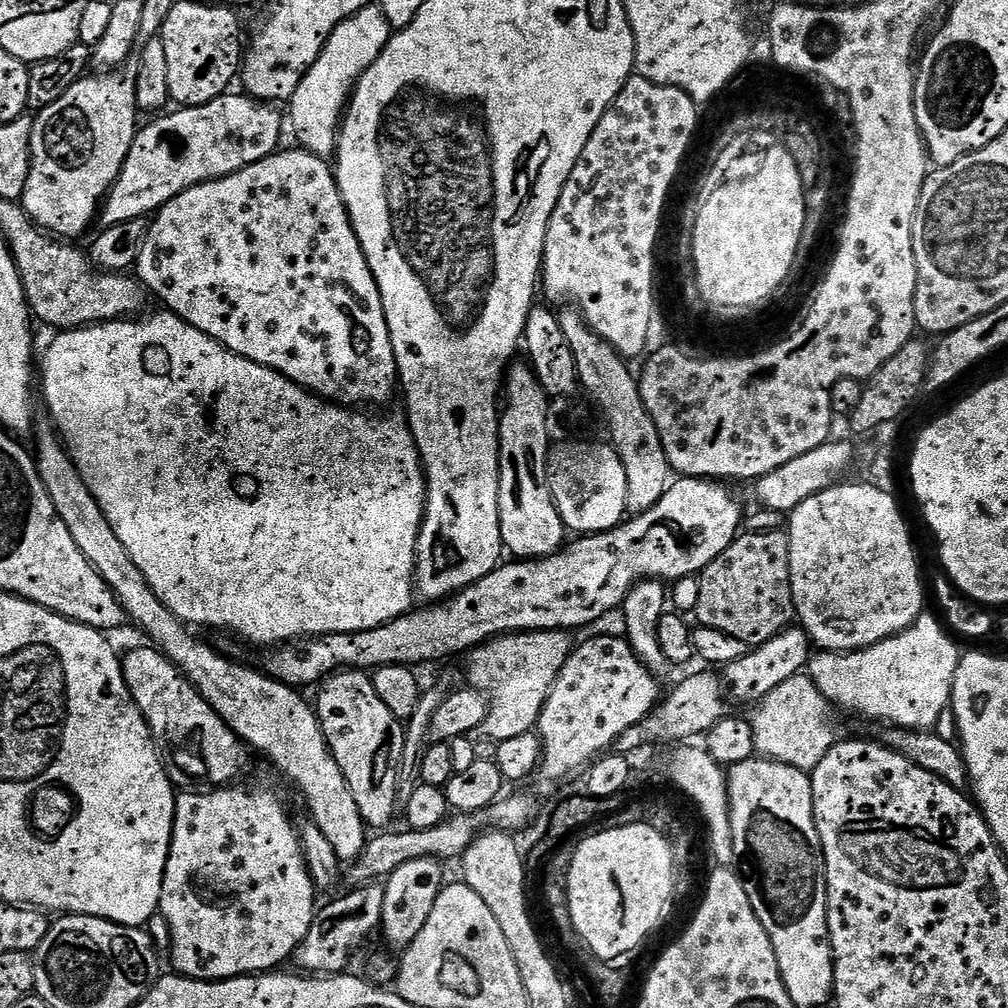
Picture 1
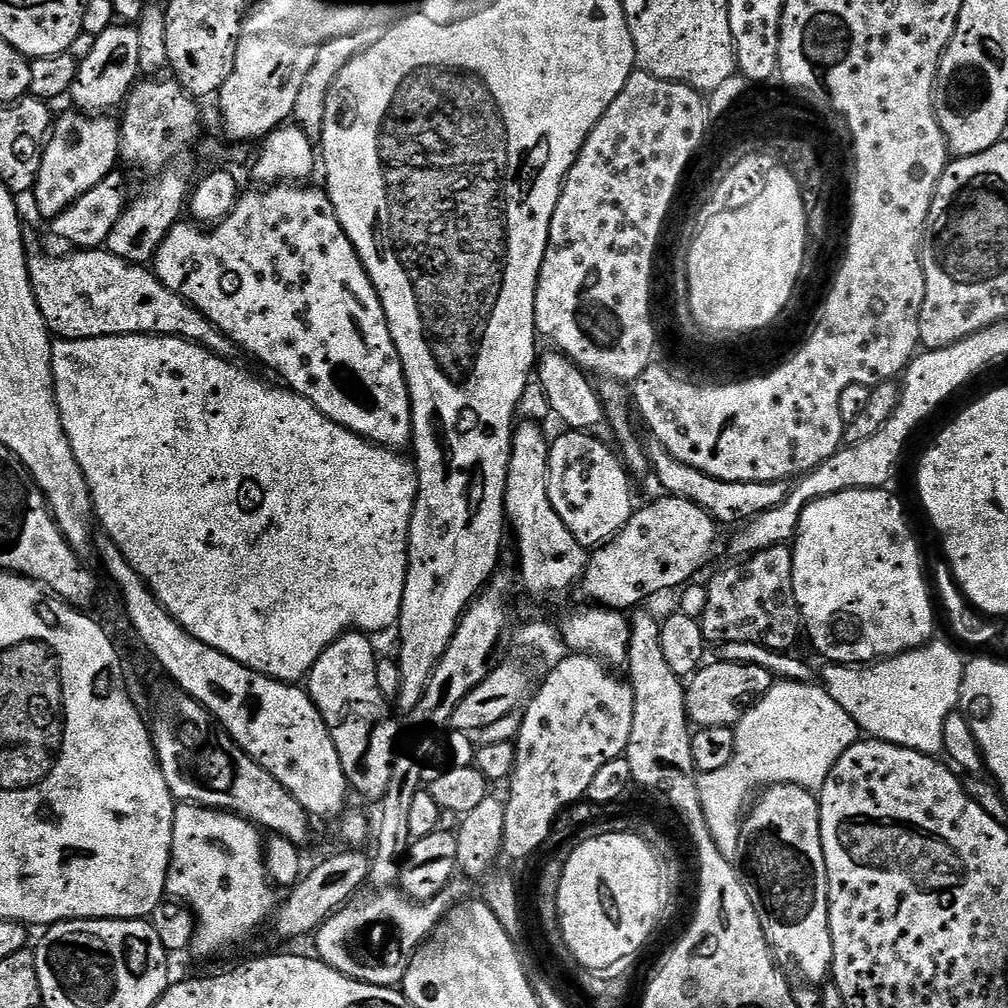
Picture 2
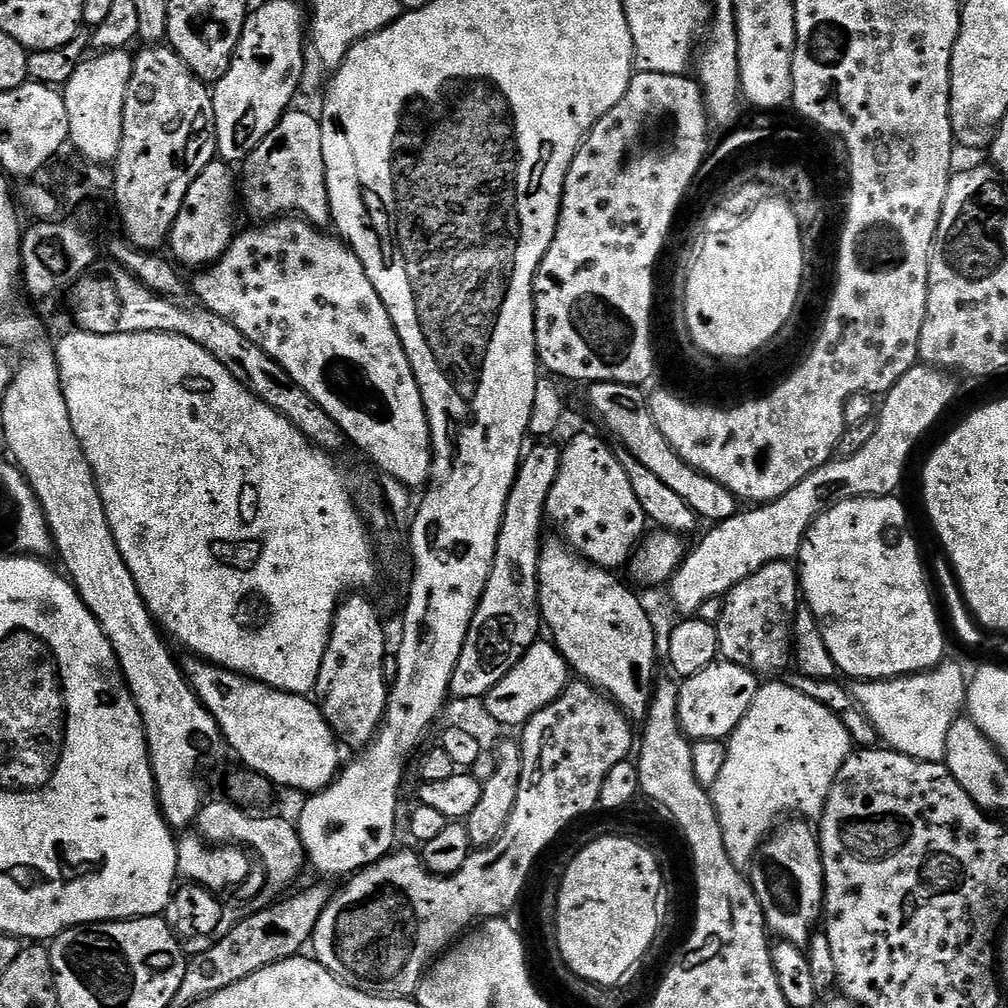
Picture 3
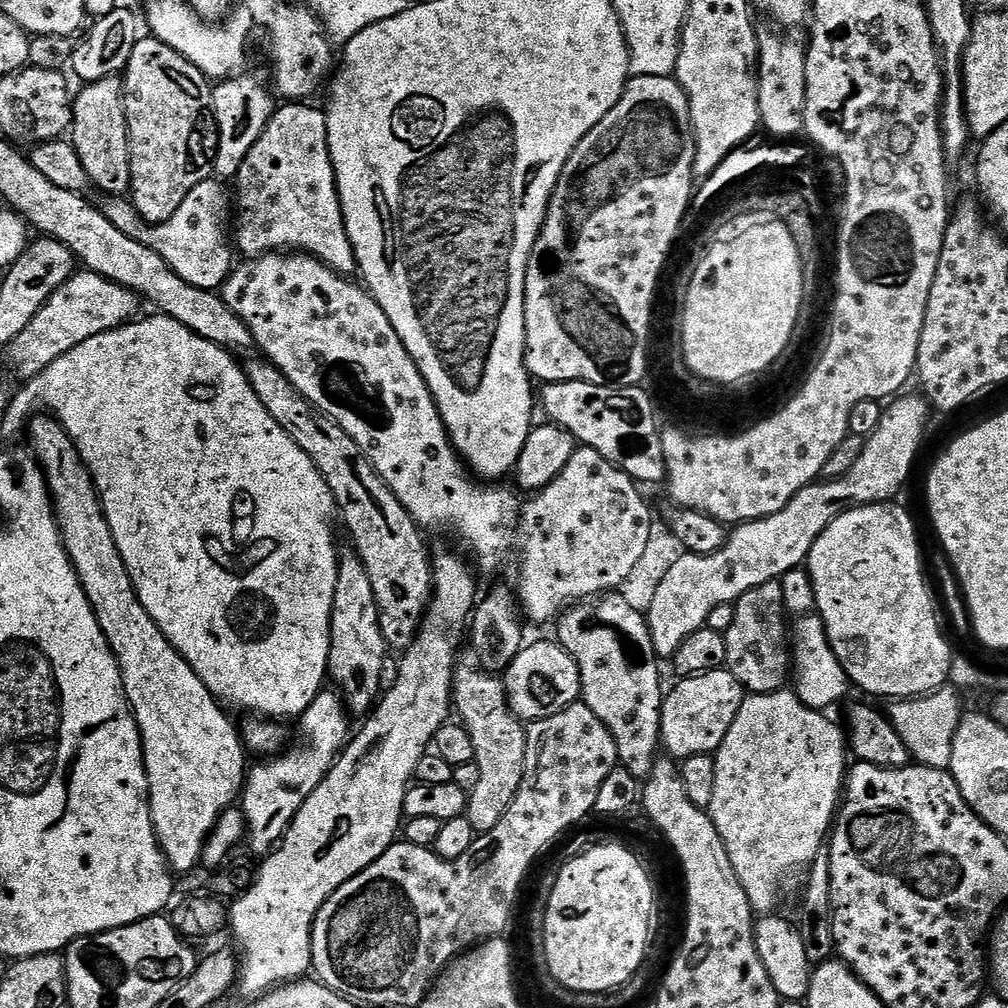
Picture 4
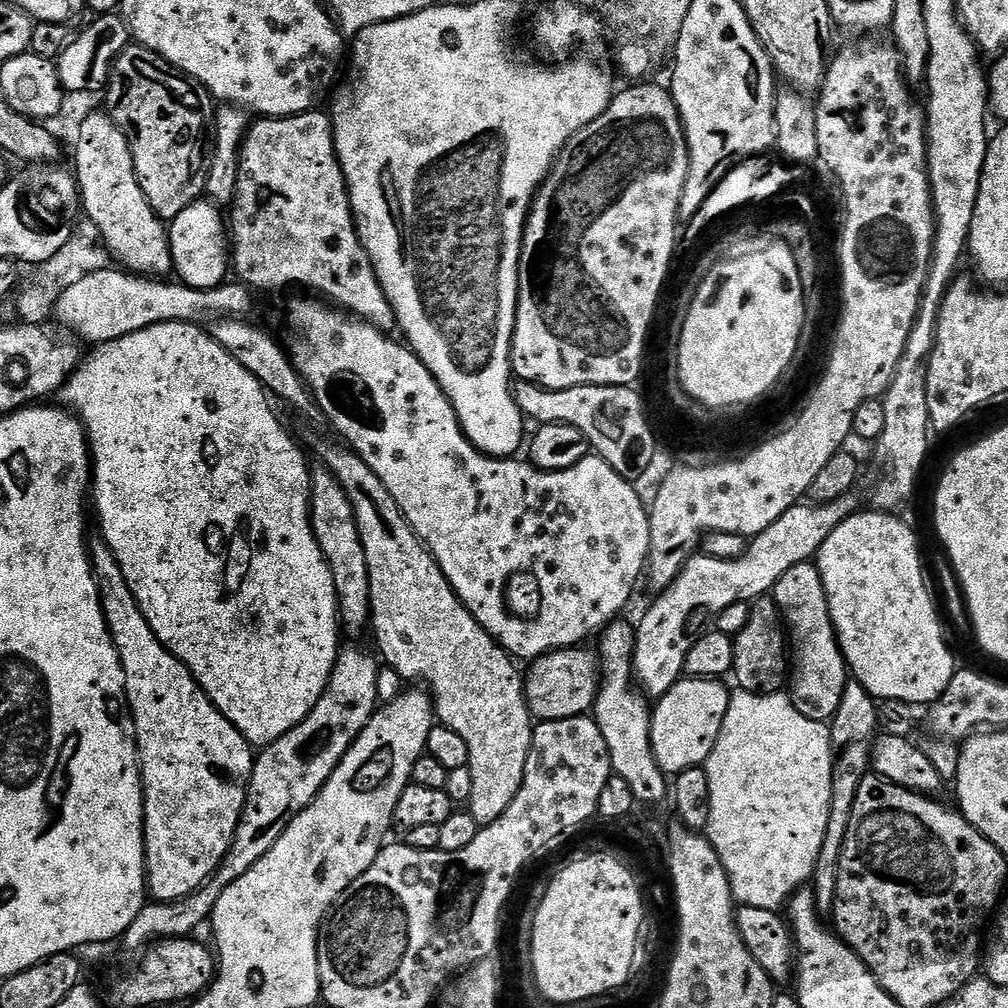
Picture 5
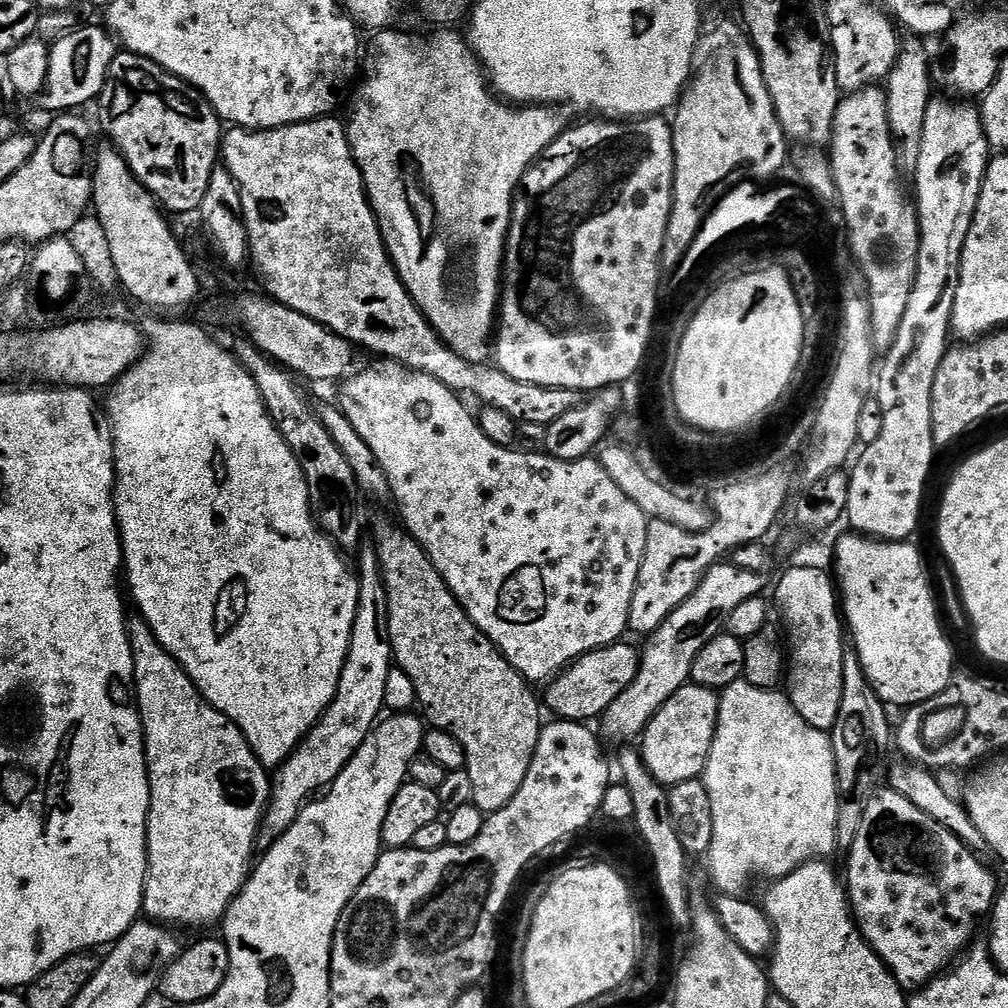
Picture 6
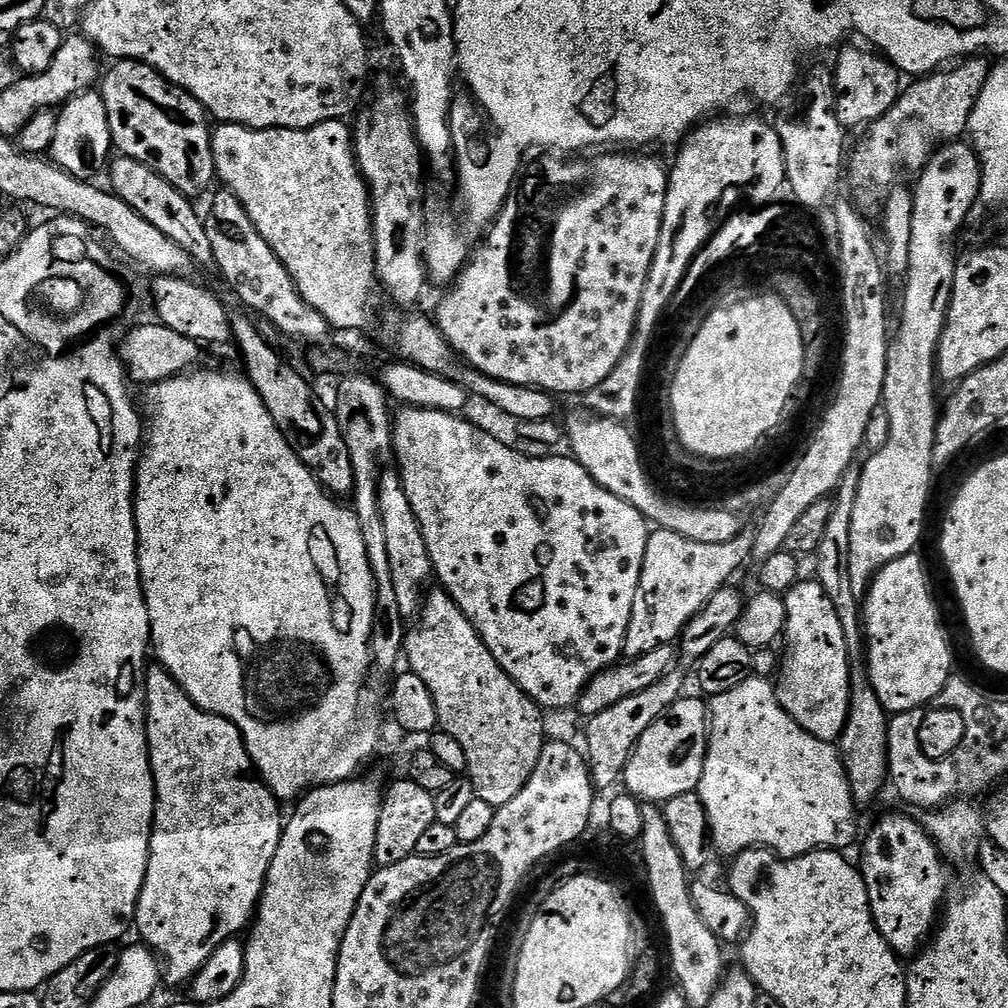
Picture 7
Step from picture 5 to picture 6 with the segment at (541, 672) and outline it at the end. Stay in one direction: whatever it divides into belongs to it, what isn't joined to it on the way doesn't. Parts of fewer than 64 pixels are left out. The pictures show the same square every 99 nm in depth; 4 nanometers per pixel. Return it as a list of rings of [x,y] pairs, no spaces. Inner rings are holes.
[[[617,642],[605,648],[587,652],[573,664],[569,664],[547,685],[548,693],[542,696],[543,703],[562,720],[592,722],[603,716],[610,702],[614,702],[614,698],[618,698],[618,694],[622,694],[622,690],[626,690],[630,682],[634,682],[640,669],[641,649],[631,648],[624,643]]]

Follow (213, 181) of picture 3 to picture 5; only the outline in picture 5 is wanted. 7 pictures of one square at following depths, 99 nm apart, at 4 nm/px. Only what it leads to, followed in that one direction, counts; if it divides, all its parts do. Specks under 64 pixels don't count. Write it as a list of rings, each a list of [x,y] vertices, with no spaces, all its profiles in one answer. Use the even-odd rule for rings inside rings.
[[[201,198],[191,203],[169,223],[173,271],[177,279],[192,289],[214,289],[225,283],[231,265],[230,238],[223,212],[212,201]]]

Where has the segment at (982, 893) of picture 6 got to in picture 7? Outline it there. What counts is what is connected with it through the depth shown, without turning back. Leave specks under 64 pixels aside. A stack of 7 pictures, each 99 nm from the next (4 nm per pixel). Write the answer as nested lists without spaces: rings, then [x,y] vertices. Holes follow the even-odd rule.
[[[884,816],[869,830],[864,840],[864,857],[858,860],[858,867],[864,876],[868,905],[882,938],[886,938],[901,958],[919,953],[937,927],[944,895],[948,892],[950,864],[936,841],[919,819]]]

